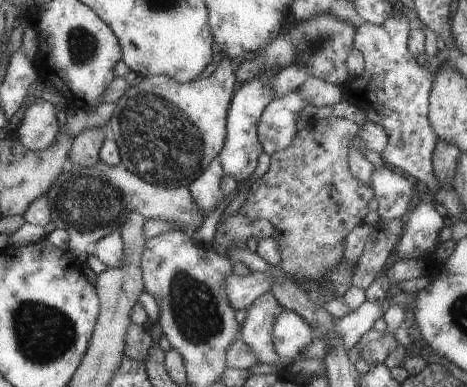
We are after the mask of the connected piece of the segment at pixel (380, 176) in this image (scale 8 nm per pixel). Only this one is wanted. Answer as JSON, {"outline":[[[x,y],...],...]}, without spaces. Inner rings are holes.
{"outline":[[[383,164],[373,168],[369,178],[373,198],[378,202],[377,213],[382,220],[398,219],[410,207],[410,198],[417,191],[413,181],[402,172]]]}

